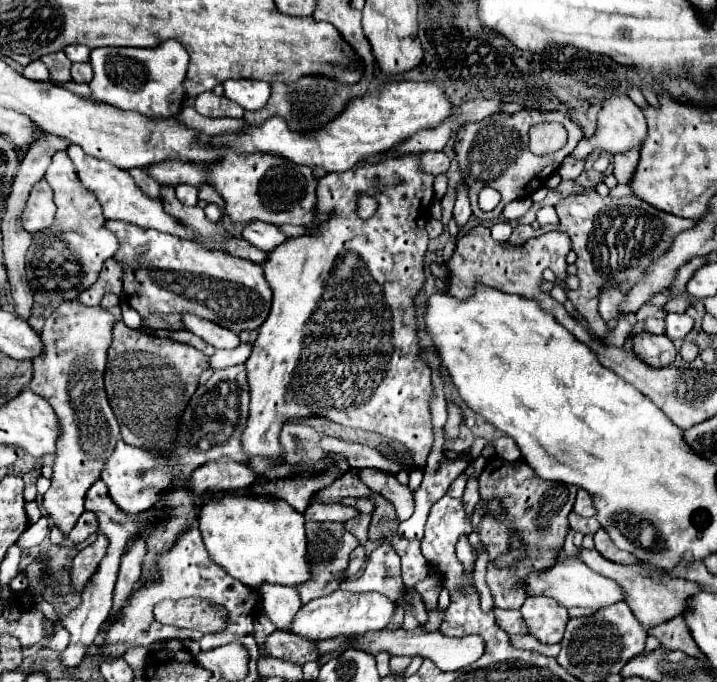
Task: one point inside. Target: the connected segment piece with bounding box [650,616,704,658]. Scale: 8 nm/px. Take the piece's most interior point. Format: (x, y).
(673, 634)

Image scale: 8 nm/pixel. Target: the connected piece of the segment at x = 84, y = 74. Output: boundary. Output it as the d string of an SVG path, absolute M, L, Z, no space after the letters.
M86 62L86 64L72 64L70 74L72 74L72 80L74 80L74 82L84 82L84 84L88 84L88 82L92 80L92 66L90 66L88 62Z

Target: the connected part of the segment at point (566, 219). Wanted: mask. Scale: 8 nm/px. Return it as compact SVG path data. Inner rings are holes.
M594 190L566 196L554 206L554 210L560 218L558 224L546 224L546 226L540 226L538 230L534 230L532 226L516 226L506 244L518 246L526 238L532 238L550 230L566 232L572 238L572 250L578 256L576 266L578 266L578 278L580 278L580 288L569 289L568 299L572 300L574 308L586 318L590 330L602 342L620 348L624 340L633 334L633 326L617 325L614 330L610 330L598 314L600 294L612 288L620 290L622 294L628 294L632 286L638 284L646 268L672 246L676 234L694 228L696 222L674 216L674 214L666 214L634 194L622 196L622 198L612 198L612 196L602 198Z

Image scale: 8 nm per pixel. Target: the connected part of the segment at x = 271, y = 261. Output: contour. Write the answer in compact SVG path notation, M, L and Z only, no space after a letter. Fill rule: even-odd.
M385 154L380 162L374 164L360 164L354 166L346 172L328 172L324 178L318 180L318 188L316 188L316 198L318 198L318 216L320 214L328 214L330 218L320 222L318 226L306 226L306 234L298 236L298 238L290 238L288 242L284 242L282 246L278 246L278 250L268 254L268 260L264 264L264 276L266 282L270 284L272 290L272 306L270 306L270 314L264 320L264 324L260 326L260 334L254 340L254 348L250 358L244 362L246 364L246 372L248 372L248 382L250 382L250 416L248 416L248 424L246 430L242 434L242 448L244 452L252 458L252 456L268 456L272 460L280 460L282 458L282 446L278 442L278 434L280 428L284 424L284 420L290 418L306 418L306 416L326 416L342 426L350 426L350 428L360 428L360 430L368 430L368 432L378 432L390 440L398 440L402 442L408 452L414 456L414 464L416 466L424 466L426 456L434 444L434 430L432 430L432 412L430 412L430 402L434 400L434 388L432 388L432 378L430 378L430 368L420 362L418 358L418 350L422 348L416 340L416 320L414 320L414 310L412 310L412 300L416 296L416 292L420 290L420 286L424 284L424 252L428 246L428 234L426 234L426 222L430 216L430 208L434 202L434 176L420 170L420 158L422 154L404 154L400 156L388 156ZM358 192L366 192L370 196L374 196L378 200L378 210L372 218L362 220L356 216L356 194Z

